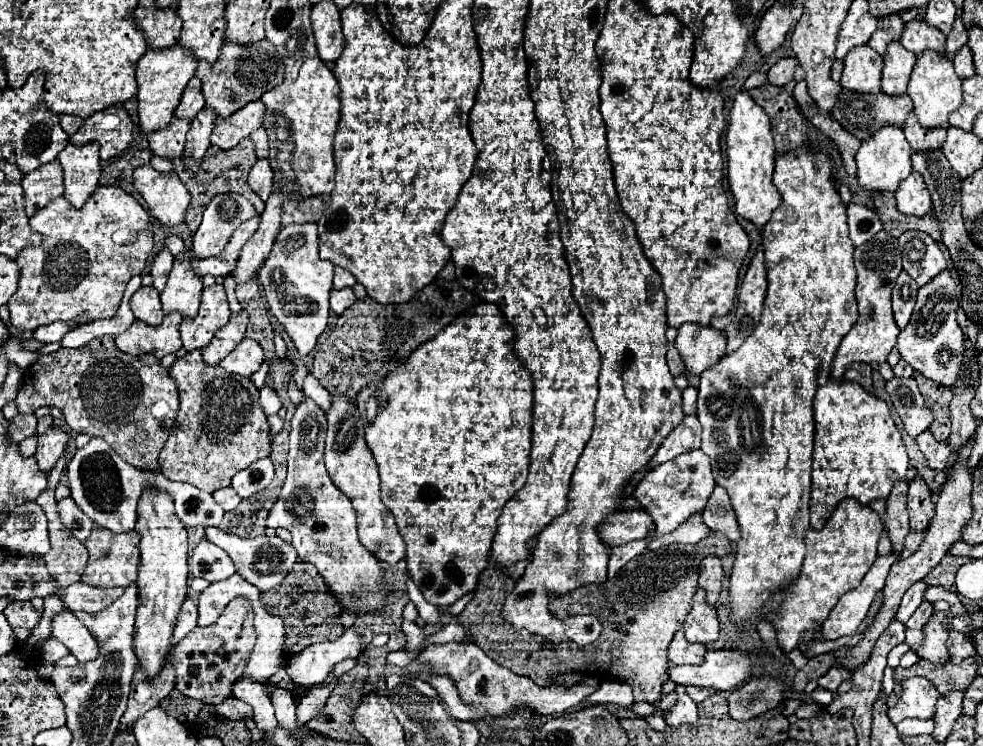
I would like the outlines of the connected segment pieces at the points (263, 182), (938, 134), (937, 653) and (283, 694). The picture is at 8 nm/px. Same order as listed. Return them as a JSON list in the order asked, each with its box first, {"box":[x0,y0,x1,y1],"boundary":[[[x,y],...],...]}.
[{"box":[249,159,273,201],"boundary":[[[259,159],[253,165],[253,169],[249,171],[249,185],[263,201],[267,201],[273,187],[273,171],[267,159]]]},{"box":[903,111,945,151],"boundary":[[[913,111],[907,115],[903,133],[905,133],[909,145],[913,147],[913,151],[939,149],[945,143],[945,129],[923,129]]]},{"box":[917,611,951,665],"boundary":[[[935,611],[921,631],[923,631],[923,641],[919,645],[917,655],[935,665],[943,665],[945,661],[949,661],[949,651],[945,643],[951,631],[951,623],[947,611]]]},{"box":[271,689,299,729],"boundary":[[[275,689],[271,693],[271,703],[275,707],[275,719],[279,721],[281,727],[285,727],[285,729],[297,729],[299,727],[295,723],[295,703],[293,703],[291,691]]]}]

